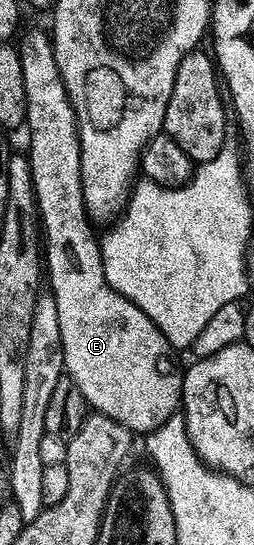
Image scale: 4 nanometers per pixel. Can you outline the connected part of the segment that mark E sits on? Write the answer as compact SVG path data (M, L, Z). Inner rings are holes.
M31 32L24 38L23 44L19 48L19 56L23 59L23 81L25 82L25 98L27 99L27 119L25 121L26 131L31 131L31 156L29 155L29 167L31 170L31 182L35 190L35 203L38 215L41 217L41 228L47 234L47 250L45 246L45 272L51 275L51 285L49 291L57 302L57 318L61 322L61 342L63 343L63 367L66 375L80 388L81 394L87 399L88 405L98 415L108 416L118 424L124 424L132 433L150 434L156 428L176 415L183 398L183 372L175 365L173 349L167 343L162 330L150 320L150 318L135 305L132 300L127 299L115 288L109 286L107 275L103 272L103 253L100 241L95 241L95 232L92 221L87 215L87 207L83 204L83 183L81 182L81 162L79 161L79 130L75 122L75 111L71 109L71 99L67 96L67 91L63 85L63 79L59 73L59 67L55 61L55 49L52 41L43 32Z

